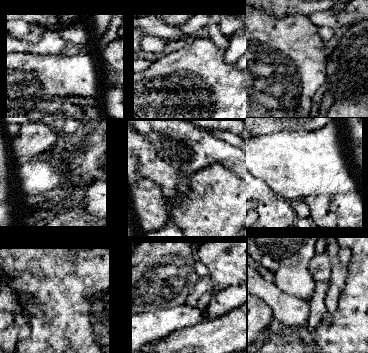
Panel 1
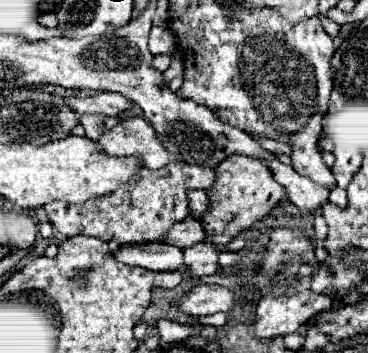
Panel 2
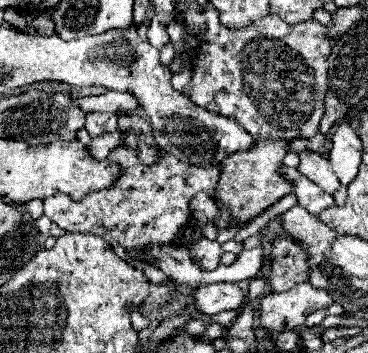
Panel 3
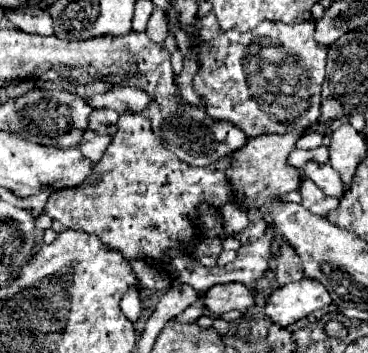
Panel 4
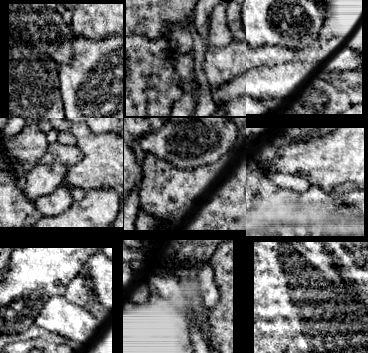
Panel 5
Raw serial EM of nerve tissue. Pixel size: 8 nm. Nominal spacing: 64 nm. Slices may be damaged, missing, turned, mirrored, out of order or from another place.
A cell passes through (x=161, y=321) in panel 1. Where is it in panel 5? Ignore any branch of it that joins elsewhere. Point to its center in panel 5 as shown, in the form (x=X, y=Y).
(x=76, y=323)

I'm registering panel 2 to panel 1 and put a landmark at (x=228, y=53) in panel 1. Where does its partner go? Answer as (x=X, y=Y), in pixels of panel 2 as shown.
(x=66, y=279)

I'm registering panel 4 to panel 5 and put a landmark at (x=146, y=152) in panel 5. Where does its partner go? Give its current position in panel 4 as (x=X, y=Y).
(x=231, y=148)

